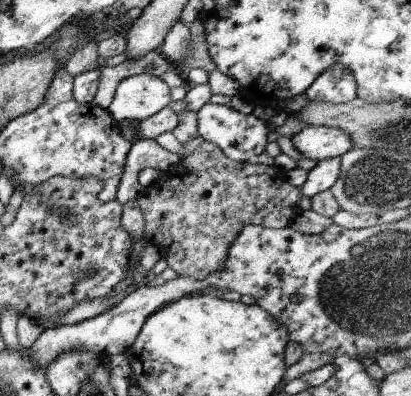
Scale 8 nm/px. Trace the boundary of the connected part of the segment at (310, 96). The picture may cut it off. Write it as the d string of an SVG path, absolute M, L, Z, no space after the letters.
M330 65L304 89L303 94L309 101L337 105L347 103L356 98L355 80L342 65Z

